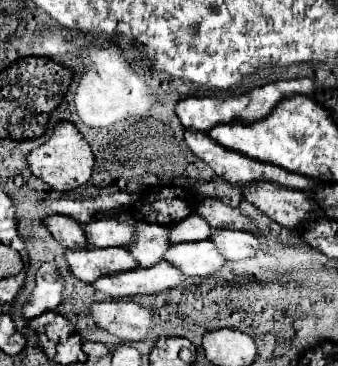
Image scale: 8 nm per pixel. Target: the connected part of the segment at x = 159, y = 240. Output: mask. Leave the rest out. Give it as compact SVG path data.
M146 223L146 229L142 229L142 237L138 237L138 245L130 249L134 253L134 259L142 267L158 265L170 247L168 235L170 235L168 227Z

